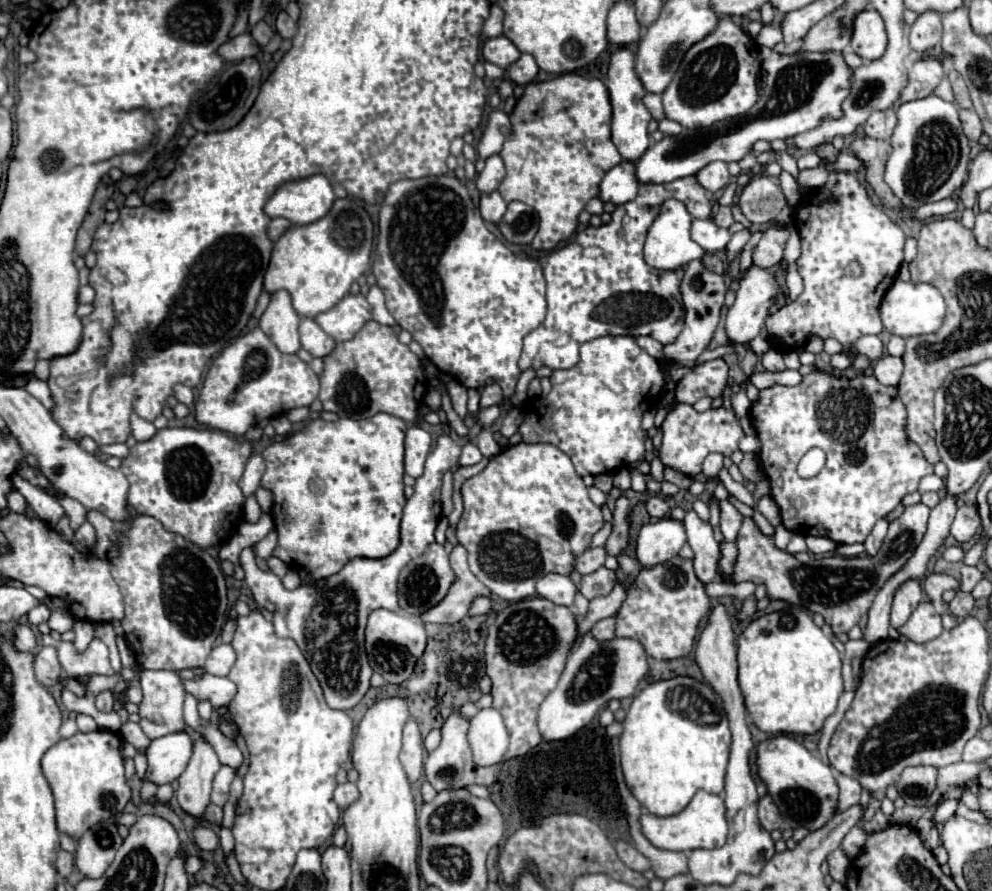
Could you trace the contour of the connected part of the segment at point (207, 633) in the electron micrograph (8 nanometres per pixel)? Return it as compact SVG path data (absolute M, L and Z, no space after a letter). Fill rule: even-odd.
M138 514L128 520L128 530L120 536L120 552L116 558L110 558L110 570L124 598L126 616L122 628L138 666L146 670L174 672L202 666L226 624L226 584L218 560L212 558L208 550L188 542L184 536L166 530L156 518Z

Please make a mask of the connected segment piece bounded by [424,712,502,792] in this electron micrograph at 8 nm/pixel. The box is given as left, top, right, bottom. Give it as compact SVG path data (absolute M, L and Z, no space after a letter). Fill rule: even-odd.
M454 712L442 726L442 742L436 750L432 750L424 762L424 772L426 772L426 780L438 790L452 790L452 788L464 788L468 784L480 784L480 786L490 786L496 776L502 772L502 766L494 766L494 768L478 768L472 762L470 756L470 746L466 742L466 732L468 732L468 722Z

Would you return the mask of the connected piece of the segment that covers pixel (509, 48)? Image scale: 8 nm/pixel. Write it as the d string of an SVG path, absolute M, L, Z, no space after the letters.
M496 36L484 42L482 46L482 56L486 62L492 62L500 68L508 68L520 58L518 48L506 38L506 36Z

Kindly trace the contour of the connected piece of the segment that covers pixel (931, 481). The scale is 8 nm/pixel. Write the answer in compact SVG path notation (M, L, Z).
M930 474L930 476L926 476L926 478L920 482L918 492L928 492L928 490L938 492L938 490L942 490L942 488L944 488L944 480L938 478L936 474Z

